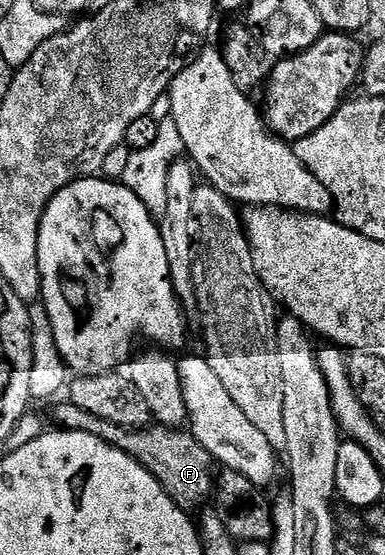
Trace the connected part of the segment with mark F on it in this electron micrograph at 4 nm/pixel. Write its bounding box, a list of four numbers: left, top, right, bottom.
[55,404,217,511]

